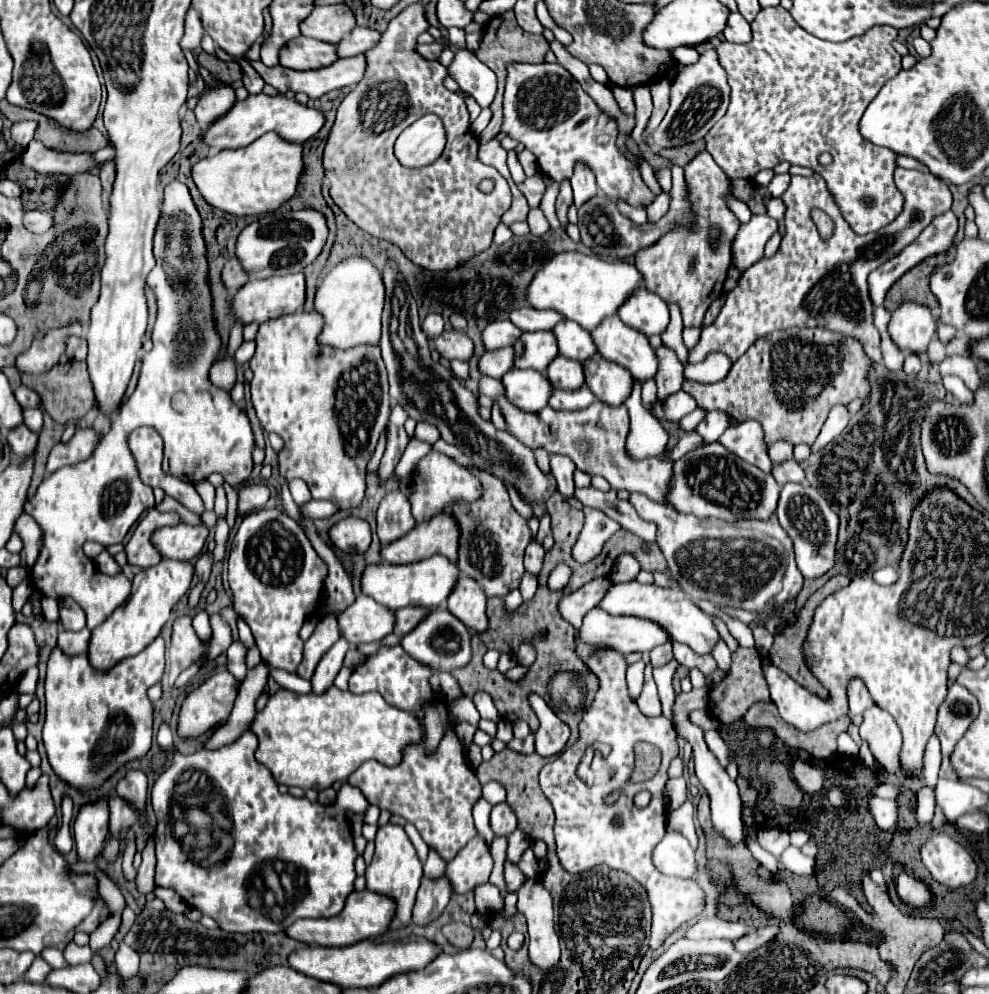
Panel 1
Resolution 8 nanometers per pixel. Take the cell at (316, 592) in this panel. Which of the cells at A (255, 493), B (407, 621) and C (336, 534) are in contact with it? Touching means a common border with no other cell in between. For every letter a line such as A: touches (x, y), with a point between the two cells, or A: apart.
A: touches (253, 510)
B: apart
C: apart

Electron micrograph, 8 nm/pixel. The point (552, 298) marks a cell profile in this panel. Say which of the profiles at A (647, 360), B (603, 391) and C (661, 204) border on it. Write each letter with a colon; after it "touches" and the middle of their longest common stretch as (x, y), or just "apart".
A: touches (603, 320)
B: apart
C: apart

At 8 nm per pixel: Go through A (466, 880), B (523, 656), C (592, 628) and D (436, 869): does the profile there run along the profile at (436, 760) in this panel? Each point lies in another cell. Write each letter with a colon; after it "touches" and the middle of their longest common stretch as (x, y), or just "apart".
A: touches (461, 848)
B: apart
C: apart
D: touches (438, 853)

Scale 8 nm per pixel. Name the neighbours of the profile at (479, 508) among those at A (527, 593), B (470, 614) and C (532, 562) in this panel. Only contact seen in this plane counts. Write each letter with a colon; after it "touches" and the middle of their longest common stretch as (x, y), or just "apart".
A: touches (521, 579)
B: touches (477, 583)
C: touches (524, 554)

